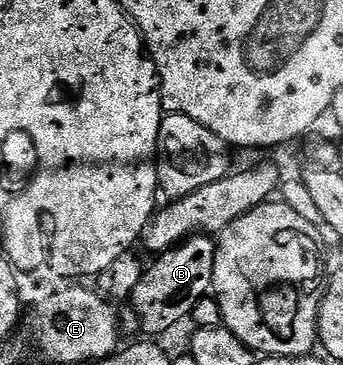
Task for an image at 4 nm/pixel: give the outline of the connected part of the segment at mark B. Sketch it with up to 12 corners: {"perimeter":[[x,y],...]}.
{"perimeter":[[194,235],[146,268],[131,298],[165,333],[213,288],[217,243]]}

